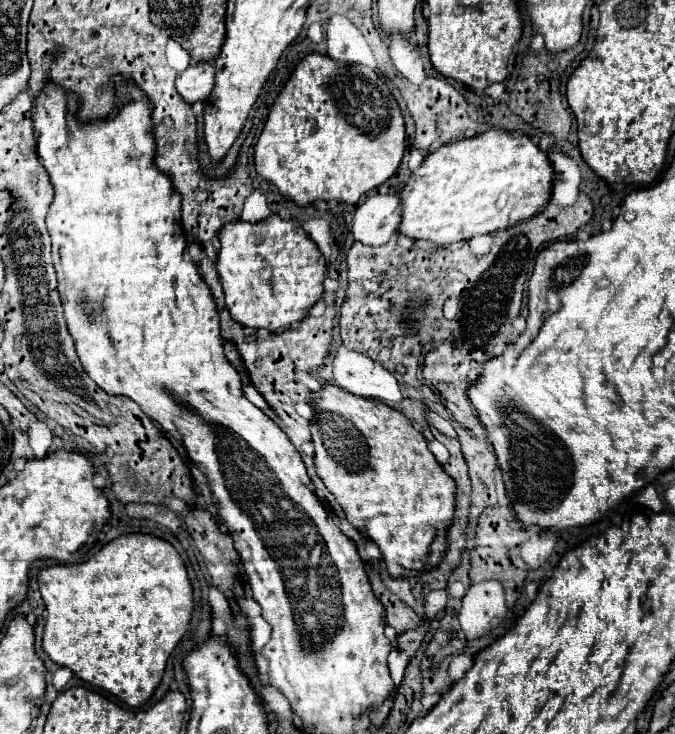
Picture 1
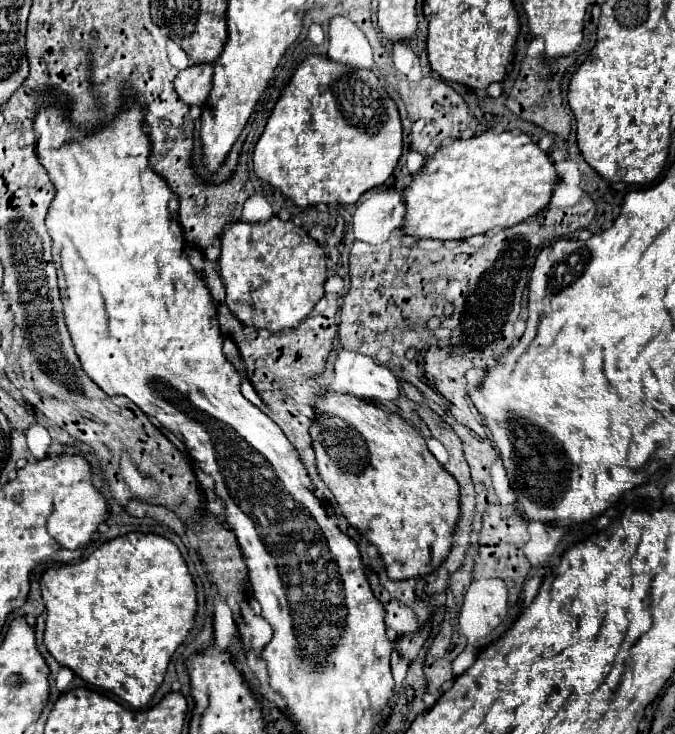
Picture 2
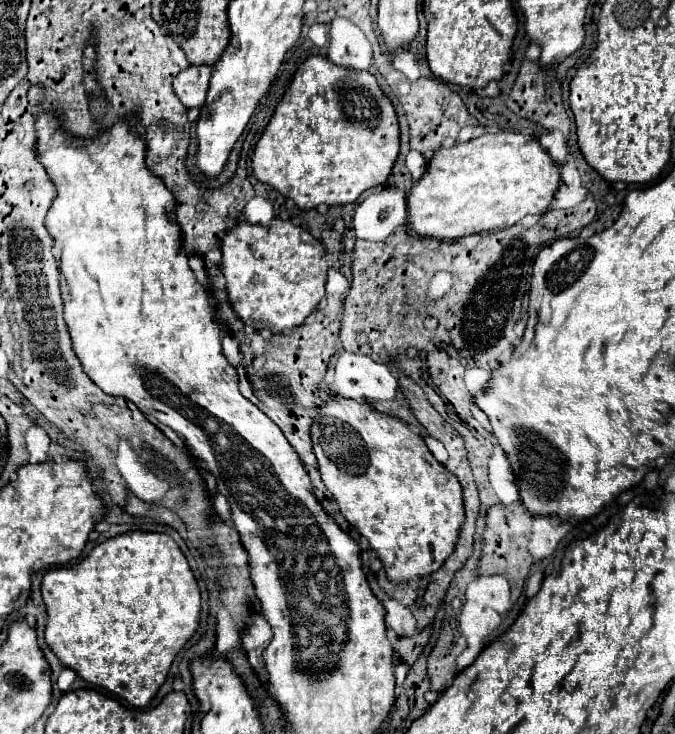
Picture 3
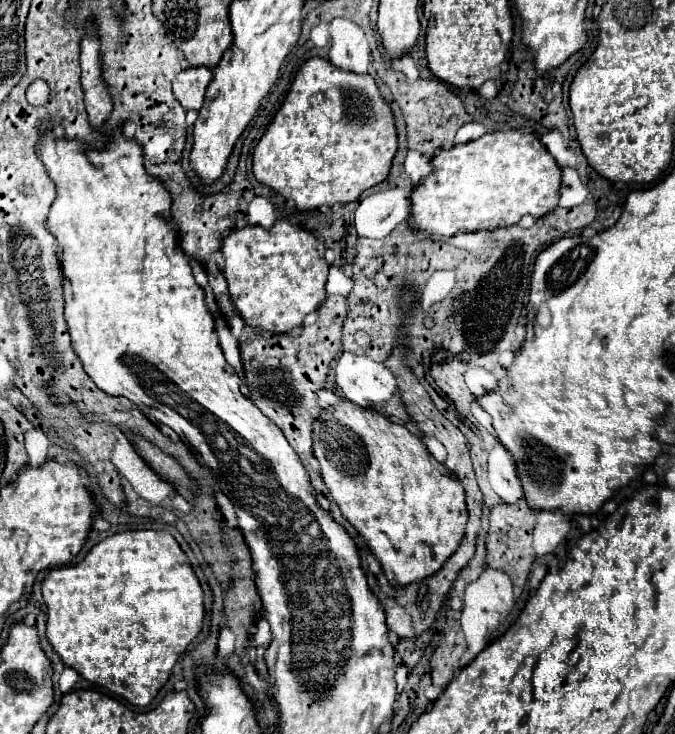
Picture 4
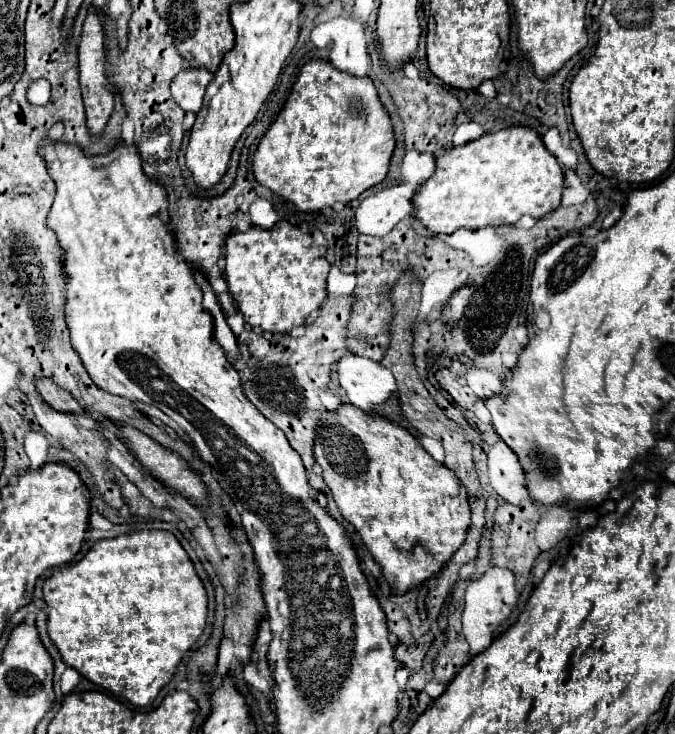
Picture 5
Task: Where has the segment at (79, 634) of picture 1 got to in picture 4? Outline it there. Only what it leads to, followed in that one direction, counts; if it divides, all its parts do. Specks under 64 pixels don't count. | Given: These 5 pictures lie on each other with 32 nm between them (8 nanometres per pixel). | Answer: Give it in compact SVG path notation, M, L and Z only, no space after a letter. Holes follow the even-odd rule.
M134 530L134 532L120 532L114 534L102 542L98 542L88 554L86 558L76 564L76 566L62 566L62 568L52 568L50 574L44 578L42 582L42 596L44 602L48 606L48 622L46 622L46 638L52 644L52 648L58 652L60 660L64 662L64 666L74 668L82 678L86 678L92 684L104 686L106 690L110 690L112 694L128 700L132 706L148 706L152 702L152 698L158 694L158 690L166 684L166 680L170 678L172 666L176 664L180 652L186 650L186 646L198 636L200 628L202 628L202 620L204 620L204 594L200 588L200 582L192 570L192 566L188 564L186 554L182 552L182 548L178 546L178 542L172 538L172 534L164 532L164 530Z

